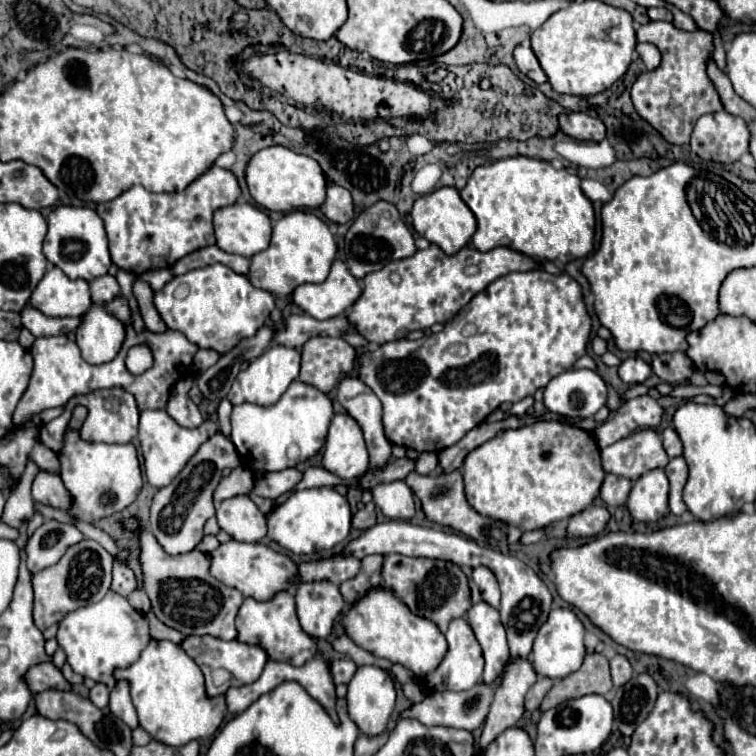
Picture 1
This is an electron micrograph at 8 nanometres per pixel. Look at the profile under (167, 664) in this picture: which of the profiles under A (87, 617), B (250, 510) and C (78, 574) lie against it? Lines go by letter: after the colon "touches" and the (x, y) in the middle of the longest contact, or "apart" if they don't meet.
A: touches (133, 662)
B: apart
C: apart

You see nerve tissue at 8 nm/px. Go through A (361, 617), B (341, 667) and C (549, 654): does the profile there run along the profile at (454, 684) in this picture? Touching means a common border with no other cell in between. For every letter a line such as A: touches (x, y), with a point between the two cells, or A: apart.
A: touches (441, 660)
B: apart
C: apart

